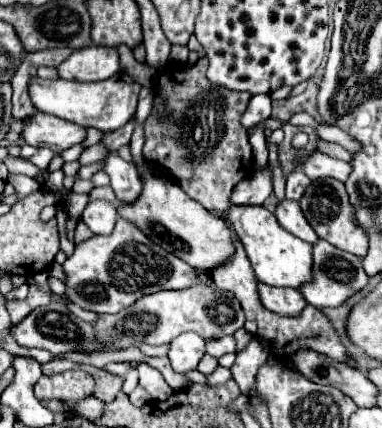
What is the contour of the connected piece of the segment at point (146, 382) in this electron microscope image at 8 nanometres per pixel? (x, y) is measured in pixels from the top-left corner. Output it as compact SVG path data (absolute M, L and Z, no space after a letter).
M146 364L145 368L141 368L141 387L149 391L149 395L153 399L165 401L169 395L173 395L173 389L167 385L161 373Z

